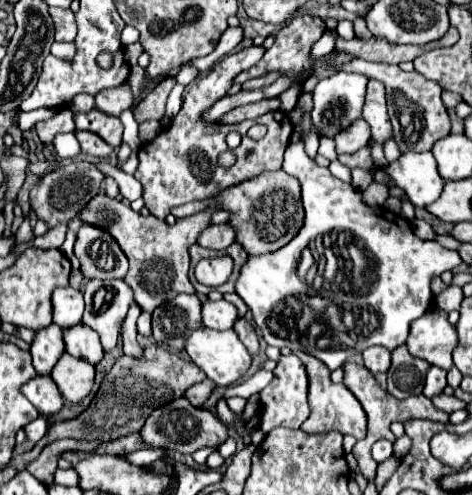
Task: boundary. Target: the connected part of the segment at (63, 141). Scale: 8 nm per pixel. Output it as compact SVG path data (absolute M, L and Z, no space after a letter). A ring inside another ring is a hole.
M75 131L71 133L61 133L53 139L53 145L55 145L55 153L65 159L65 157L75 157L79 153L77 149L77 139L75 139Z

